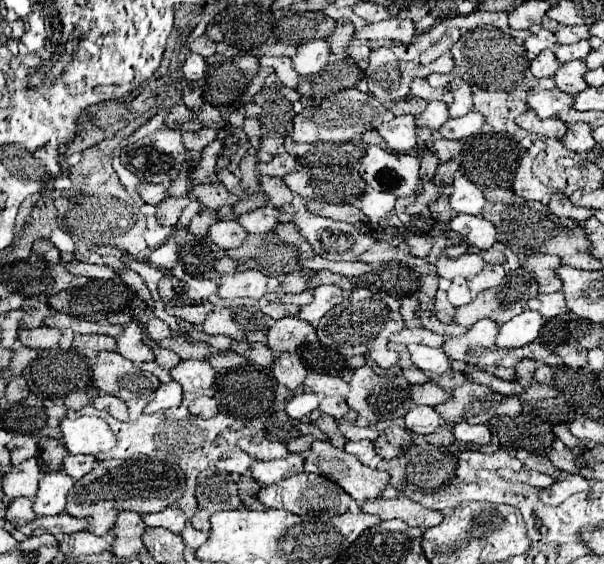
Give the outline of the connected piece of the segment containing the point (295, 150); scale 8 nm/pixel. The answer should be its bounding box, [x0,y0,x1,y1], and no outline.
[284,136,316,156]

